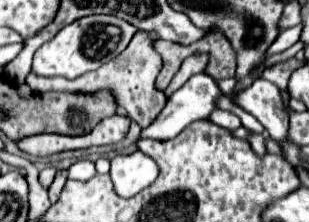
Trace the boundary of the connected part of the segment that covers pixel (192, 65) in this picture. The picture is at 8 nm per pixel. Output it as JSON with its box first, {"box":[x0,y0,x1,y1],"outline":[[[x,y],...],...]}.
{"box":[164,53,208,97],"outline":[[[192,53],[180,67],[180,71],[174,75],[172,83],[164,89],[164,93],[170,97],[170,93],[174,93],[176,89],[180,89],[192,75],[198,75],[198,73],[204,73],[206,71],[206,65],[208,65],[208,53]]]}

